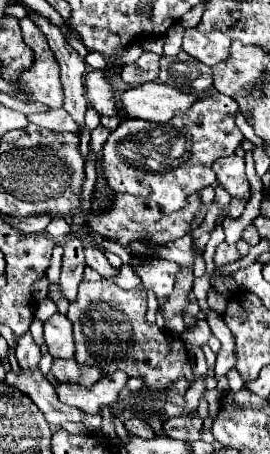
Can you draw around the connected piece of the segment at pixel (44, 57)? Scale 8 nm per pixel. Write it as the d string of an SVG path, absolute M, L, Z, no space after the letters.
M21 19L21 29L25 43L35 53L35 61L33 67L21 75L19 91L29 95L31 101L43 103L49 109L57 109L61 107L61 79L57 59L53 57L43 31L33 19Z

